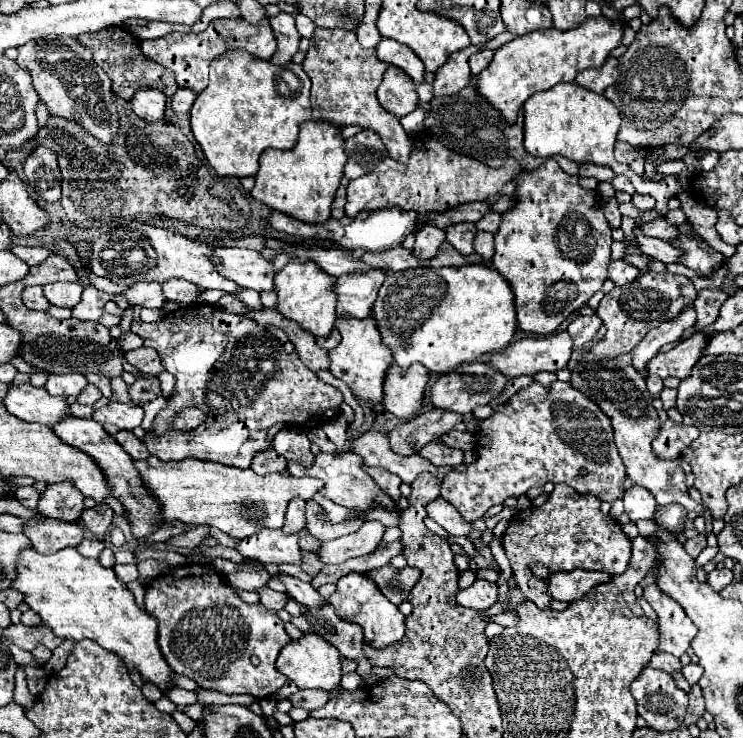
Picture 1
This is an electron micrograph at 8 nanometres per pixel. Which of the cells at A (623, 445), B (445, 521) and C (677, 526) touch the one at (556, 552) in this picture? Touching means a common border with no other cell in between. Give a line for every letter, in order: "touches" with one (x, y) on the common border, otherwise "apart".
A: apart
B: apart
C: apart

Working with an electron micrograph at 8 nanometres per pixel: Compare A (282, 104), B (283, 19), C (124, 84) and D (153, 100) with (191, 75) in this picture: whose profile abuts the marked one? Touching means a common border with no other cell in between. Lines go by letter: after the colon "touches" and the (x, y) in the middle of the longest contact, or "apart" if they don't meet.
A: touches (222, 53)
B: touches (274, 38)
C: touches (159, 64)
D: apart

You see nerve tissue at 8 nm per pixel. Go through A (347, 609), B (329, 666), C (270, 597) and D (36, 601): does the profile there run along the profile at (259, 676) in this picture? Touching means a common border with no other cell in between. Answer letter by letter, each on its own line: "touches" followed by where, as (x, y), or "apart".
A: apart
B: touches (276, 659)
C: touches (266, 607)
D: touches (157, 639)

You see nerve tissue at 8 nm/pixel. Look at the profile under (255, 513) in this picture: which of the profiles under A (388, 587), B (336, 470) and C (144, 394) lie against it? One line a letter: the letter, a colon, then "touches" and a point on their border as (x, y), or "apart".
A: apart
B: touches (311, 476)
C: apart

